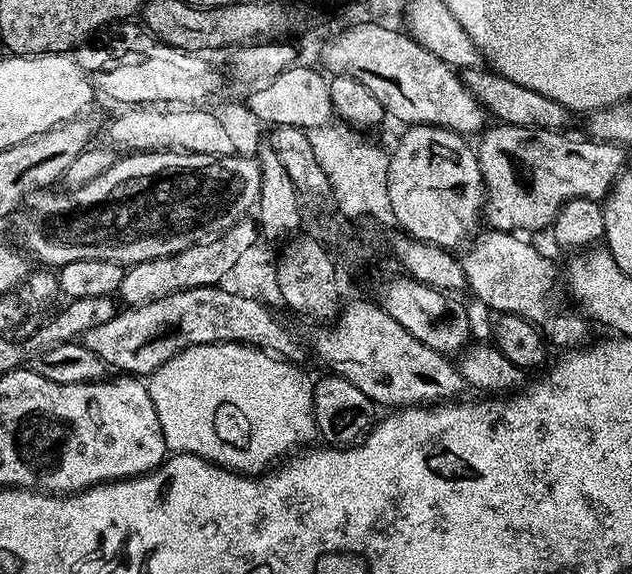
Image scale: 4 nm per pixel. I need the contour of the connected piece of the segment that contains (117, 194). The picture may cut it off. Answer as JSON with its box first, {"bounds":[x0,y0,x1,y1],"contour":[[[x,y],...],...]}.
{"bounds":[16,151,261,267],"contour":[[[164,151],[130,152],[121,156],[114,160],[111,167],[107,167],[103,175],[83,183],[83,187],[50,187],[28,198],[16,220],[21,228],[20,248],[34,262],[37,260],[45,267],[60,267],[75,259],[107,259],[117,265],[130,267],[147,260],[171,256],[224,235],[229,228],[235,227],[254,212],[261,194],[261,167],[258,158],[253,155],[217,157]]]}

